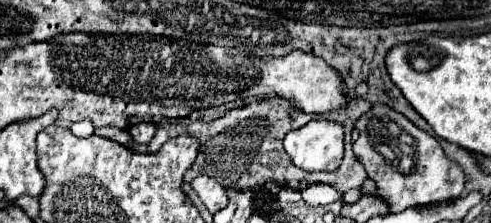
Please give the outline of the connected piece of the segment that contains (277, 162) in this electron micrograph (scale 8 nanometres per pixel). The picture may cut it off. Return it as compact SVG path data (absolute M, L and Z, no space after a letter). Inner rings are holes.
M265 98L265 100L255 100L249 106L229 110L225 116L221 116L213 122L191 120L191 118L165 120L165 122L157 124L157 132L155 132L153 140L149 142L149 152L157 152L159 146L165 144L165 140L169 140L173 136L191 134L201 140L201 152L199 152L195 164L185 172L185 182L191 182L193 178L207 174L207 176L213 176L215 180L221 180L221 184L225 184L225 188L237 188L237 190L261 188L267 182L275 182L281 188L291 188L291 190L299 190L299 192L311 184L329 184L335 190L339 190L341 194L351 188L361 188L367 174L365 174L363 164L355 160L355 154L351 150L351 130L353 130L355 120L363 112L367 112L371 108L371 104L361 98L351 98L351 100L347 100L347 104L343 108L335 110L335 112L323 112L323 114L305 114L289 104L291 102L287 102L285 98ZM315 118L335 120L335 122L343 124L343 128L345 128L345 156L343 156L341 166L335 172L305 172L291 162L291 158L287 156L287 152L283 148L283 138L289 130L297 130ZM263 152L267 152L267 164L261 162L265 156Z

